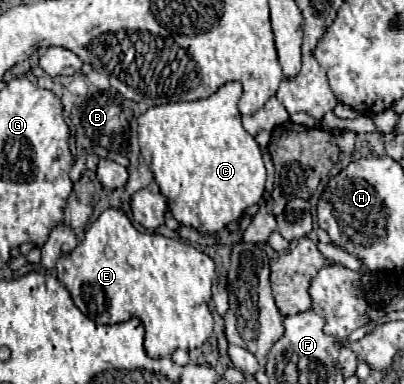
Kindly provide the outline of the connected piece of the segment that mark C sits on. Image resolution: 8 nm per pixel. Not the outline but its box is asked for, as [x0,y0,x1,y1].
[138,82,266,234]

